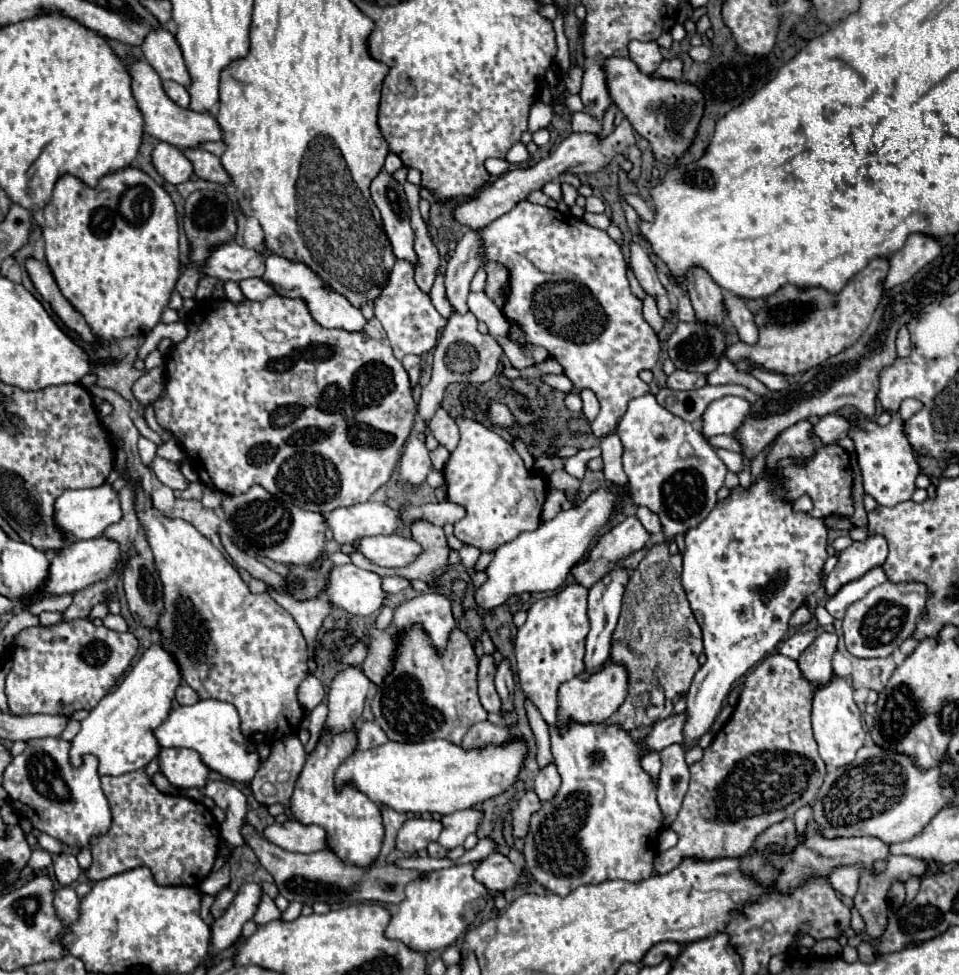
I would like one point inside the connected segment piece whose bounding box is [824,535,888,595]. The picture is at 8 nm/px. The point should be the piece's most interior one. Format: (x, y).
(861, 556)

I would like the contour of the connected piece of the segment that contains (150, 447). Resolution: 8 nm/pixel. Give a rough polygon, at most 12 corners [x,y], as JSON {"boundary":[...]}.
{"boundary":[[138,439],[142,461],[148,463],[156,457],[156,443]]}

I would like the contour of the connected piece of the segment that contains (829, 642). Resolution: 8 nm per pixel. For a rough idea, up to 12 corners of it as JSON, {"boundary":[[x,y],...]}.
{"boundary":[[824,631],[800,655],[812,687],[832,677],[838,635]]}

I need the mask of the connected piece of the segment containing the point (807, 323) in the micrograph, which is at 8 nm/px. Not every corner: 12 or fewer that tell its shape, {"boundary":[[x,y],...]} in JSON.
{"boundary":[[886,257],[840,293],[780,287],[744,355],[798,375],[852,347],[884,295]]}

